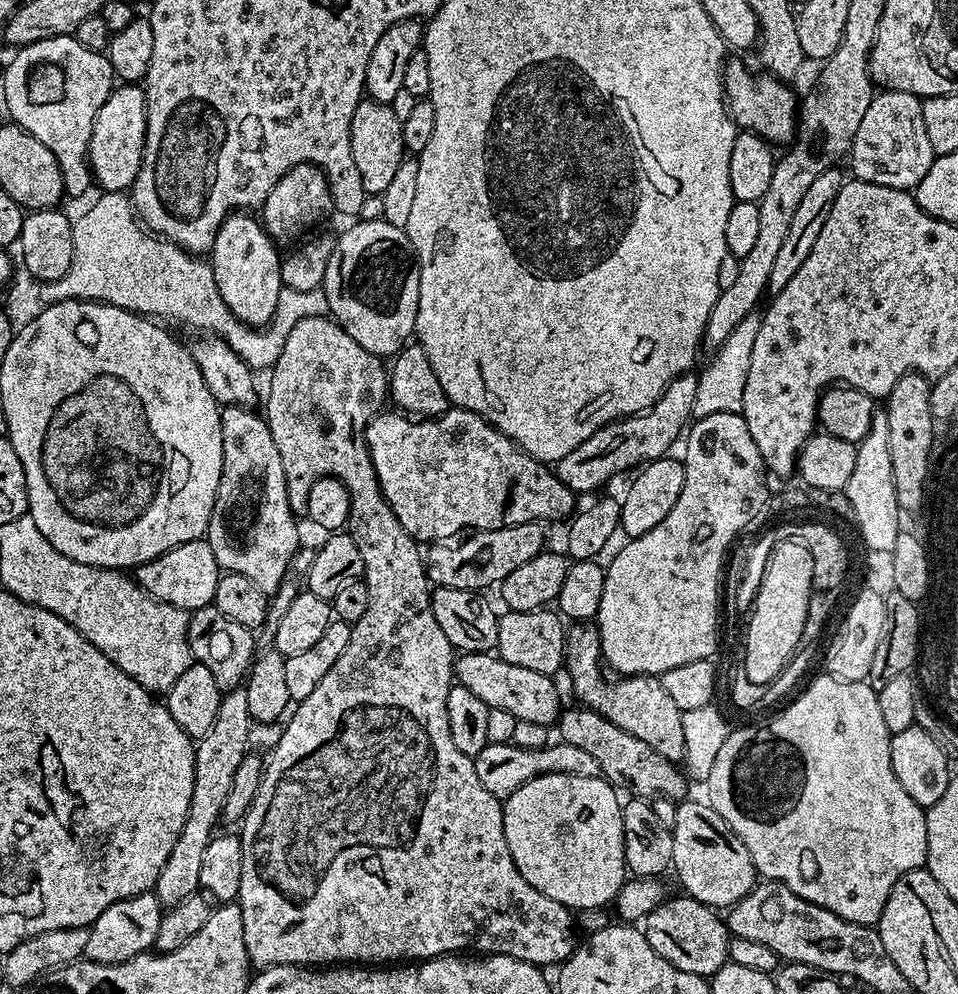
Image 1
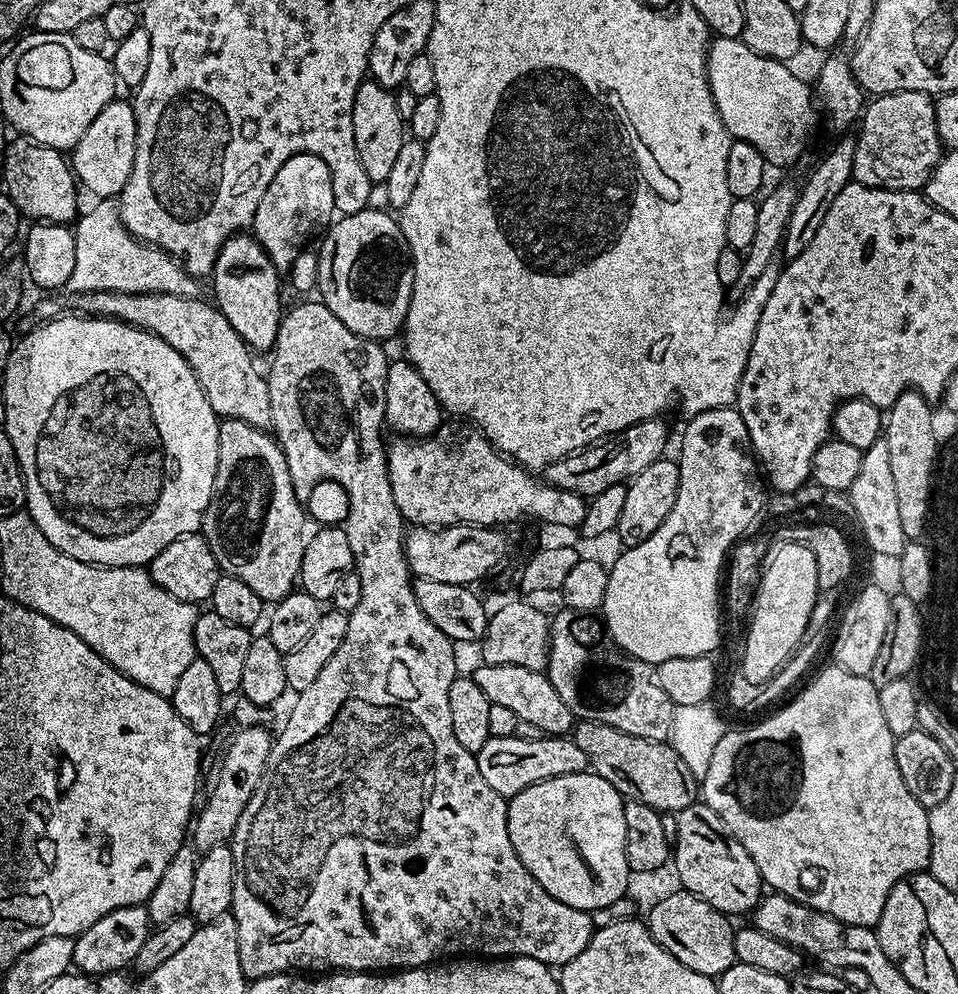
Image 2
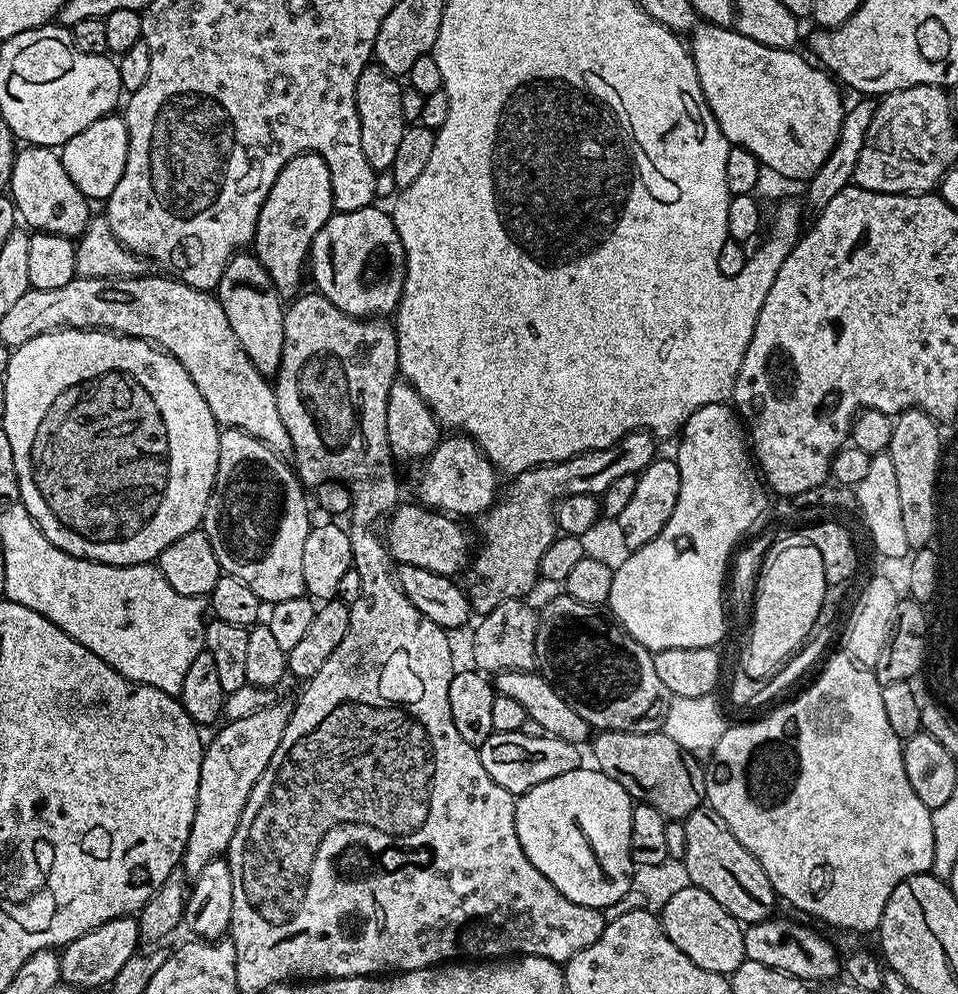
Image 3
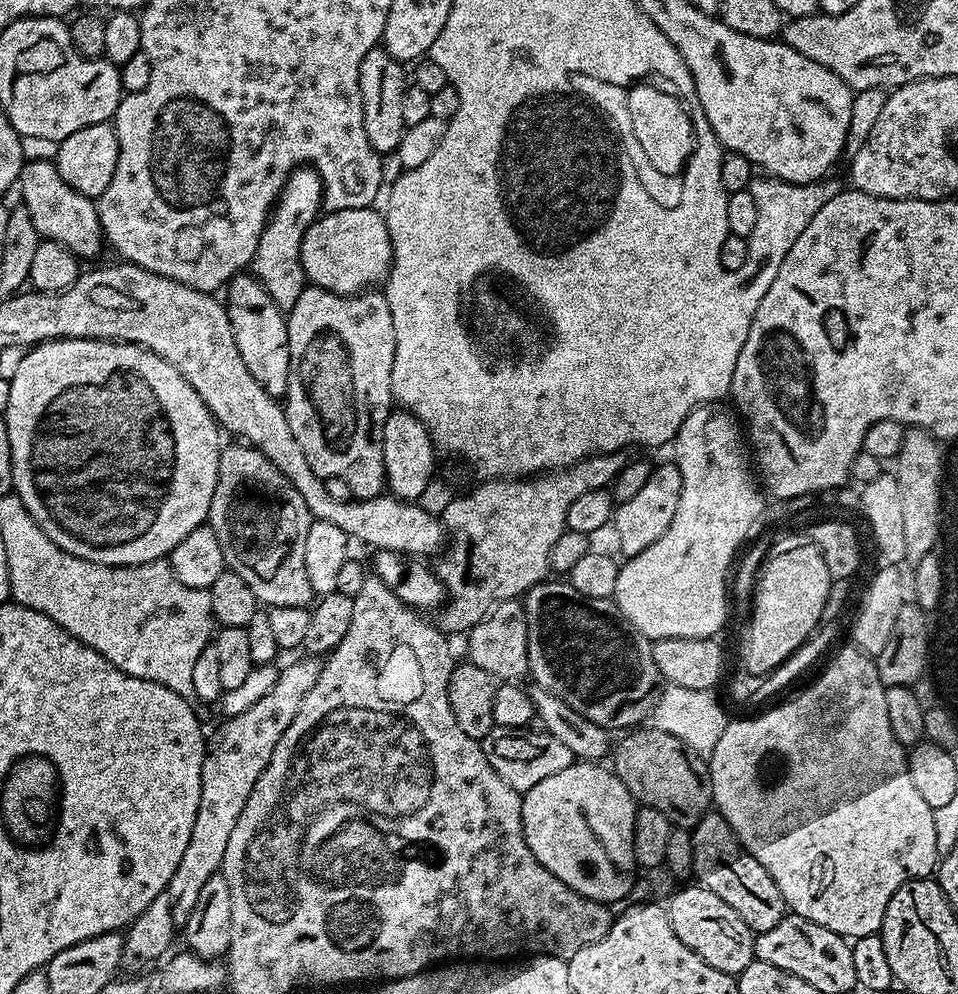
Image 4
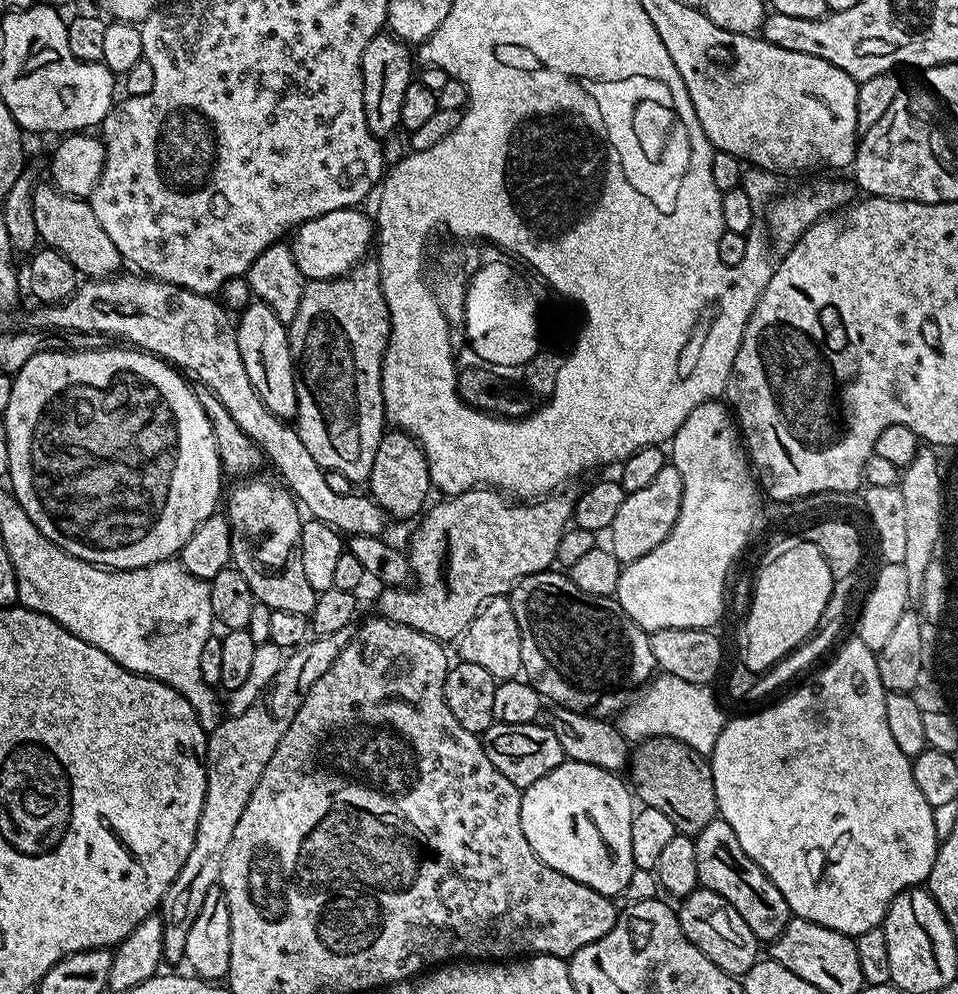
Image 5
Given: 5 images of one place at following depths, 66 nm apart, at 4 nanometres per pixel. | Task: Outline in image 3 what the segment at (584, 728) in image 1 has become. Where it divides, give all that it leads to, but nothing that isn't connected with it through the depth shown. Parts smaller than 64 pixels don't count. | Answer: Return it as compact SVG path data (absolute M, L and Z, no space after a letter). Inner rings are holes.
M663 730L658 732L605 732L595 733L592 744L592 756L595 767L599 768L606 778L614 778L622 790L631 794L633 801L649 804L658 810L667 821L685 821L692 811L698 810L706 800L706 768L697 757L691 756L674 738L670 738Z

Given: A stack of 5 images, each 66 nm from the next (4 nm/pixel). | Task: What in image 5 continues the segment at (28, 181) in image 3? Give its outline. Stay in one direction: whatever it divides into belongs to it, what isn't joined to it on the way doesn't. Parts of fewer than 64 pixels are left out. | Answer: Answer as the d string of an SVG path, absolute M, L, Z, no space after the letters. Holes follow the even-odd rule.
M48 182L37 183L34 190L34 222L38 226L39 239L64 255L81 277L103 278L121 271L118 246L114 246L106 230L98 226L98 218L94 218L94 210L87 199L68 196Z

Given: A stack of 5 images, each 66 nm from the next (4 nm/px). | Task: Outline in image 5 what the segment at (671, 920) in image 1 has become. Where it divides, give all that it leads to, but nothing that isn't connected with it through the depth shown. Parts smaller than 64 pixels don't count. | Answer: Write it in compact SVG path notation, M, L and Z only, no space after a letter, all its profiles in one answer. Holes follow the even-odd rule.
M700 886L679 901L678 915L682 934L686 934L688 941L698 946L698 950L702 950L702 954L706 954L706 958L710 958L710 962L714 962L714 966L718 966L723 972L743 978L750 966L756 964L758 941L754 930L746 926L742 914L738 914L738 910L734 910L734 906L730 906L730 902L722 898L722 894L714 894L710 889Z

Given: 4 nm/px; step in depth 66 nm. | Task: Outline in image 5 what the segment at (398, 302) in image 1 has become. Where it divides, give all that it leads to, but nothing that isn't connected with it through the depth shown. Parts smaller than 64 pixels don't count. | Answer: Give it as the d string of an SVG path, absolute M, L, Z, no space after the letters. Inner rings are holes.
M359 207L330 210L330 214L322 214L295 229L290 247L294 262L298 262L298 270L302 270L305 281L333 280L345 276L369 255L368 247L374 244L374 220L360 211L364 210Z

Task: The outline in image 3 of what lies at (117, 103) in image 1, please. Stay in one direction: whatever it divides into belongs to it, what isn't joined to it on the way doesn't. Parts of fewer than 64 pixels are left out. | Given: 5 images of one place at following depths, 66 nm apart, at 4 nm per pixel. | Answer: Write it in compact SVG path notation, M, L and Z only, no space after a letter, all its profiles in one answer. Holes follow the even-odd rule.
M109 114L98 118L98 122L90 122L82 134L74 134L74 138L59 149L60 161L66 174L70 174L70 182L82 190L89 202L107 202L110 194L114 194L114 186L122 179L122 170L126 170L127 153L128 131L120 114Z

